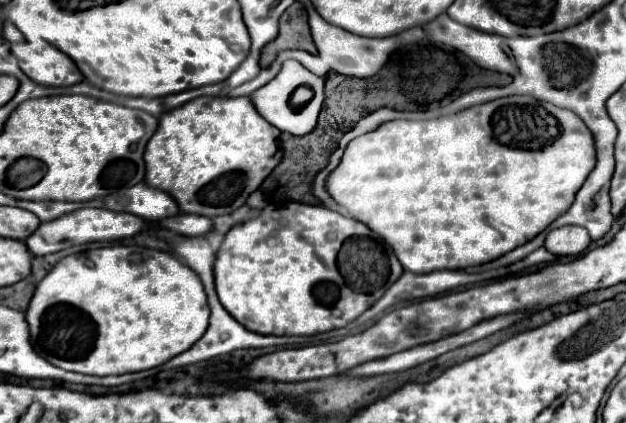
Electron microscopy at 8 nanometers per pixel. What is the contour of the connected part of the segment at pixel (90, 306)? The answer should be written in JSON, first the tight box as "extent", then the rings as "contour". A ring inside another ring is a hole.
{"extent":[25,245,209,377],"contour":[[[111,245],[63,257],[37,285],[25,315],[31,329],[31,345],[41,357],[65,371],[101,377],[163,365],[189,349],[209,327],[209,305],[197,273],[167,251],[137,245]]]}

